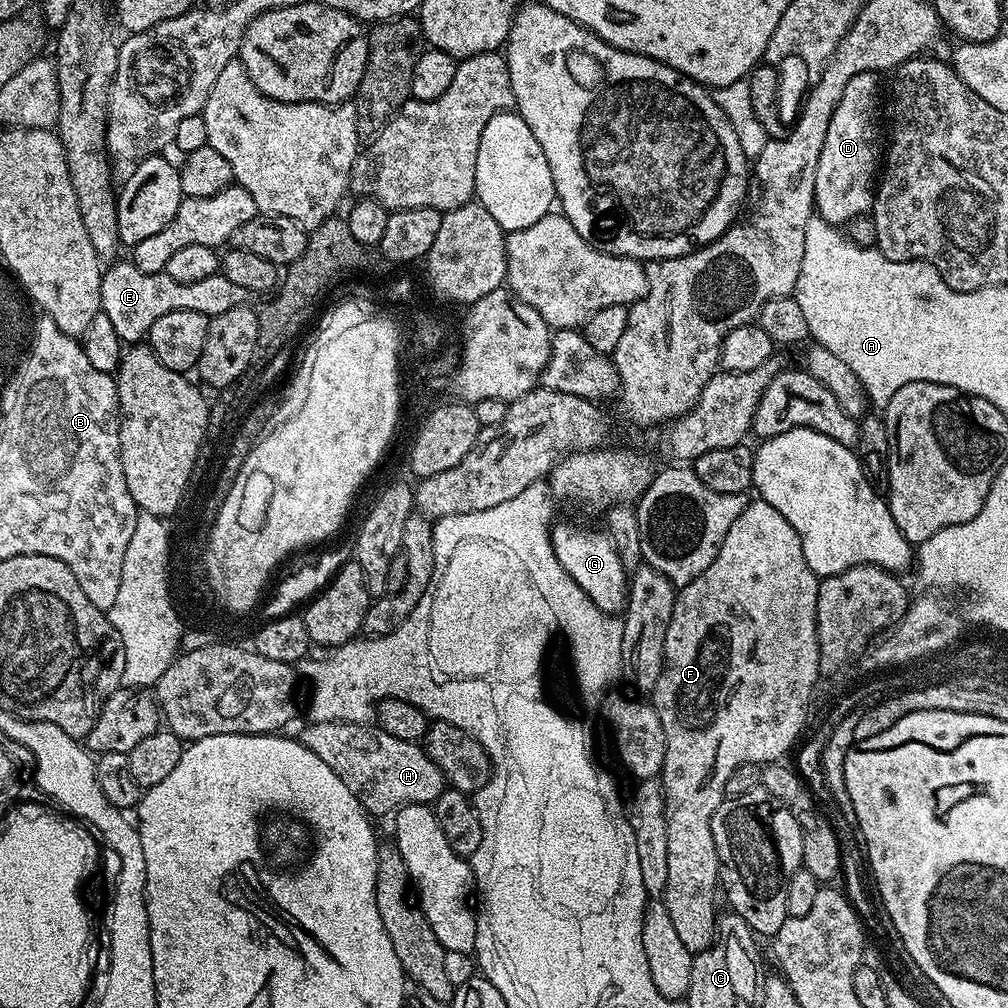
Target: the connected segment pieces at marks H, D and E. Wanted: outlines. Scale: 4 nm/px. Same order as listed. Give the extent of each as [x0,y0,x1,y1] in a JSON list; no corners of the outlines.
[[298,722,444,817],[814,72,882,226],[100,262,250,346]]

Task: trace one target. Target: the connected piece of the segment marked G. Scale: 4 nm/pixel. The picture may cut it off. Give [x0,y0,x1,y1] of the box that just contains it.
[550,522,630,614]

